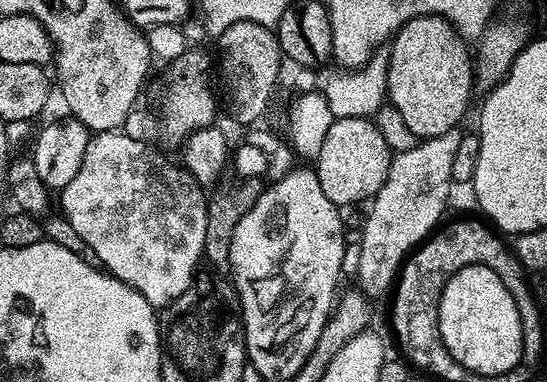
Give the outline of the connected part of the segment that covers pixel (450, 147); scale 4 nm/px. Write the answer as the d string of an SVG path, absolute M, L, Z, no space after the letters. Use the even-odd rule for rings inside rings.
M456 128L438 137L426 137L392 158L386 182L368 206L369 218L361 233L361 258L357 261L360 292L373 299L385 292L386 296L409 254L438 228L437 220L444 215L449 201L449 185L454 184L451 167L462 136L462 130Z

